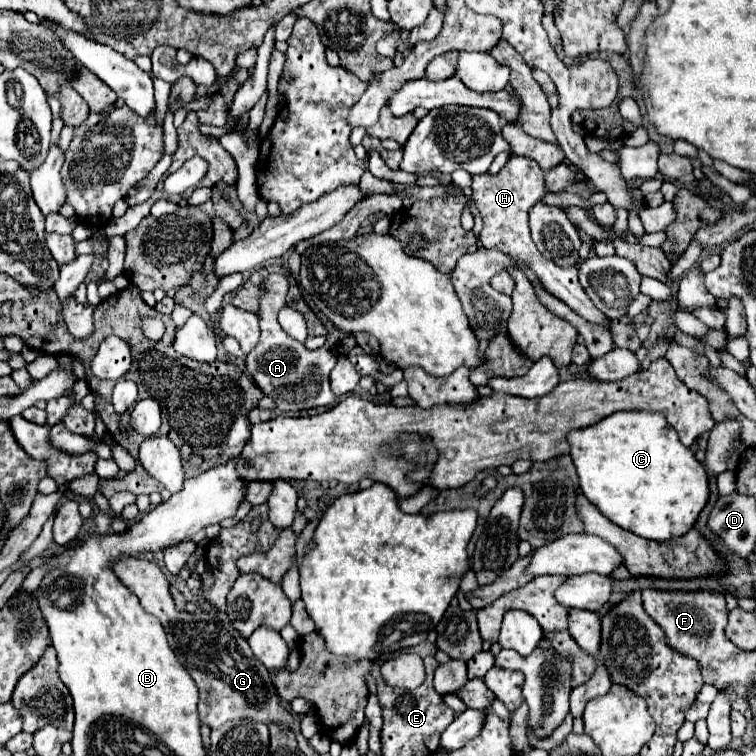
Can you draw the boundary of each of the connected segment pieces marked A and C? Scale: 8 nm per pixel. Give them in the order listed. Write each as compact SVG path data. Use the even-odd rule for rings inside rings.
M270 273L262 279L260 283L260 295L258 295L258 319L260 319L260 343L246 355L246 373L254 379L254 383L262 389L262 393L270 399L274 399L276 407L280 411L302 411L302 409L312 409L312 407L324 407L334 403L334 393L330 391L330 381L328 375L336 365L336 357L328 351L328 347L320 349L306 349L304 343L298 343L296 339L288 337L280 323L278 323L278 313L280 309L286 307L286 295L288 295L288 281L280 273Z
M616 413L614 417L598 421L598 425L570 431L566 439L578 473L580 489L588 501L596 505L598 511L612 523L644 539L666 541L686 533L708 501L708 479L702 463L694 457L690 447L680 443L678 433L674 433L660 413Z

